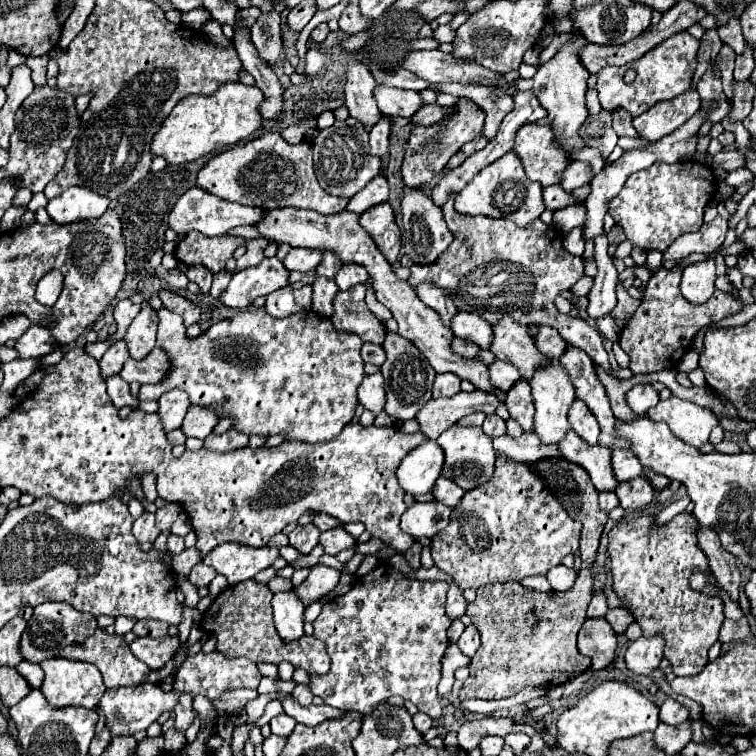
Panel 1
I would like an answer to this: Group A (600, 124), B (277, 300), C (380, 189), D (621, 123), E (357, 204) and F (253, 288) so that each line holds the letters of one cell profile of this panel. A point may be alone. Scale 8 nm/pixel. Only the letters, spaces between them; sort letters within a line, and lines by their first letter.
A
B
C E
D
F

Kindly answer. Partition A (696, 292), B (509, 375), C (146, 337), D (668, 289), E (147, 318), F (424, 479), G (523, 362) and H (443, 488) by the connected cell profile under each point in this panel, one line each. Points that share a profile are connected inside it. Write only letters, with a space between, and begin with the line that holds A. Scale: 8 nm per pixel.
A
B
C E
D
F
G
H

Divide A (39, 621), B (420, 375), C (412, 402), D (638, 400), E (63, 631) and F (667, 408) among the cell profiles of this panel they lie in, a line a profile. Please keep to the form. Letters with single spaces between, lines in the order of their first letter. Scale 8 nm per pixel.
A E
B C
D
F

